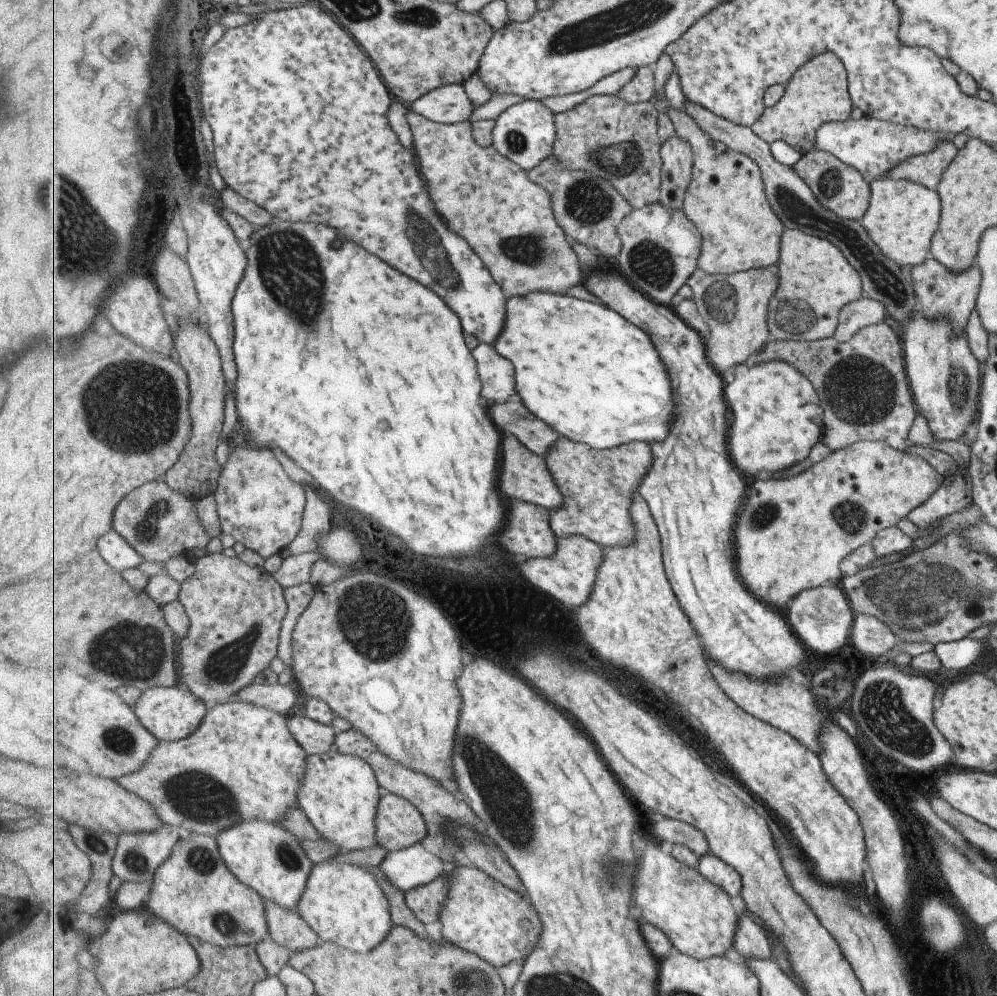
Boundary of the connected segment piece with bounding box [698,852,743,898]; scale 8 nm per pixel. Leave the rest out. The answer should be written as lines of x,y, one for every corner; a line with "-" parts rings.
709,852
700,857
698,869
700,873
711,882
723,887
730,896
741,896
743,881
739,871
722,858

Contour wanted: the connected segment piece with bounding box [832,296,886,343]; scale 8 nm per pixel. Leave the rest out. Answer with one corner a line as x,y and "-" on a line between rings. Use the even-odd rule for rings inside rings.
859,297
847,304
838,314
838,326
832,337
835,342
845,342
855,331
881,321
885,307
869,297

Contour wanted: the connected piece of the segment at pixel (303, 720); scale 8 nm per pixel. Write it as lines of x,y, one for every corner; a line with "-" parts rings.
303,714
291,715
289,723
295,738
302,744
309,756
325,754
331,751
333,744
336,744
338,732
332,724
317,722

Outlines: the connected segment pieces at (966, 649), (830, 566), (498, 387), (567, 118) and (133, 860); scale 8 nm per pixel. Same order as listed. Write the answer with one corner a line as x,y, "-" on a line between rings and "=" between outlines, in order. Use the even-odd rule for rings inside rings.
963,637
951,642
937,642
933,645
933,653
939,658
942,666
953,671
972,664
981,647
981,641
=
857,441
849,446
835,449
829,456
826,456
820,463
812,464
805,472
789,477
787,479
768,479
756,480
747,492
747,502
745,508
739,516
734,530
735,546
737,546
737,566
739,566
739,574
743,578
744,585
751,590
755,596
771,606
777,606
777,609
787,610
789,607
789,600
794,600
799,593
803,591
821,587
829,583
838,584
843,577
839,571
839,562
845,558
852,550
858,546
870,543
875,534
879,530
887,527
895,527
895,524
906,516
906,514
916,506
930,497
939,485
942,483
942,476
937,474
933,467
920,456
913,456
908,452
900,451
899,449
892,449
886,442
883,441
=
480,343
473,351
478,362
480,378
483,379
483,396
501,404
518,394
516,370
513,363
500,355
493,345
=
667,52
656,62
656,96
651,101
630,103
619,95
593,95
576,107
556,114
557,138
552,156
568,169
593,173
607,179
625,196
635,209
643,208
660,201
662,189
662,141
659,134
658,116
663,103
662,94
665,82
676,70
673,58
=
169,826
154,833
121,835
112,866
114,874
123,882
152,884
156,870
172,855
181,836

